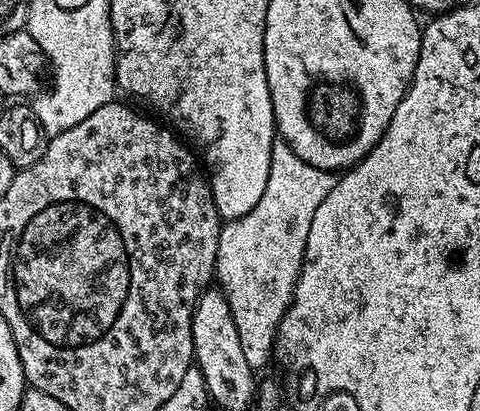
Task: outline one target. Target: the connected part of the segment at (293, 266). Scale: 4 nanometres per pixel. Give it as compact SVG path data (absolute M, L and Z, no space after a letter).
M276 140L272 144L272 164L268 168L268 184L264 188L264 196L260 196L260 204L256 204L256 208L242 218L227 221L220 232L214 265L216 282L228 302L228 308L232 308L236 332L240 332L240 344L244 344L244 360L248 360L256 372L261 371L266 361L271 361L278 325L290 307L294 285L302 270L302 257L308 240L308 228L312 228L312 216L316 216L316 208L320 208L324 196L332 192L335 181L331 171L321 170L300 160L289 144Z

